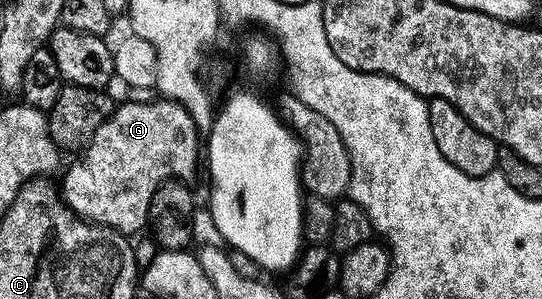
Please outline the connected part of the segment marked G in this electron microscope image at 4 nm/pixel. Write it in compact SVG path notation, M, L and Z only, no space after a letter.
M157 100L158 102L128 102L117 105L116 111L109 116L102 124L102 128L98 128L98 132L94 132L92 137L92 145L83 151L82 156L68 170L68 175L64 178L64 186L62 182L62 198L69 210L73 213L83 216L87 221L101 226L111 226L113 230L120 231L125 236L132 236L135 230L145 229L146 223L149 221L148 209L152 206L152 197L162 183L169 180L188 180L191 174L196 170L196 161L202 158L202 134L196 129L195 122L190 116L190 112L177 102L167 100Z

